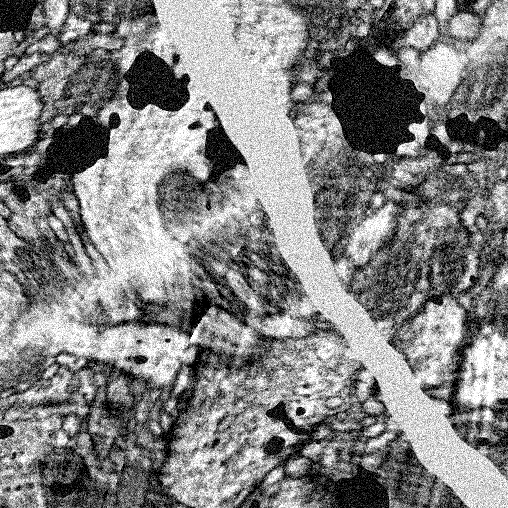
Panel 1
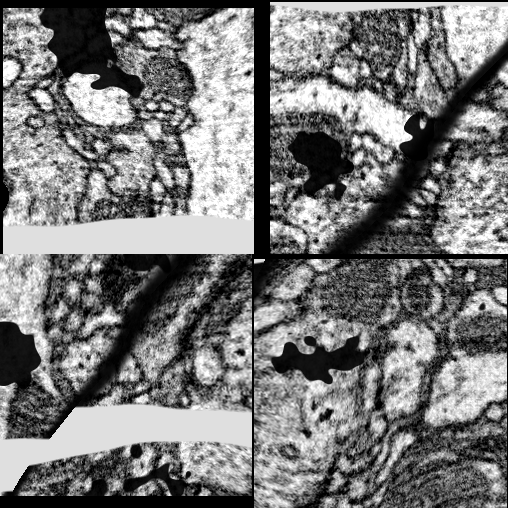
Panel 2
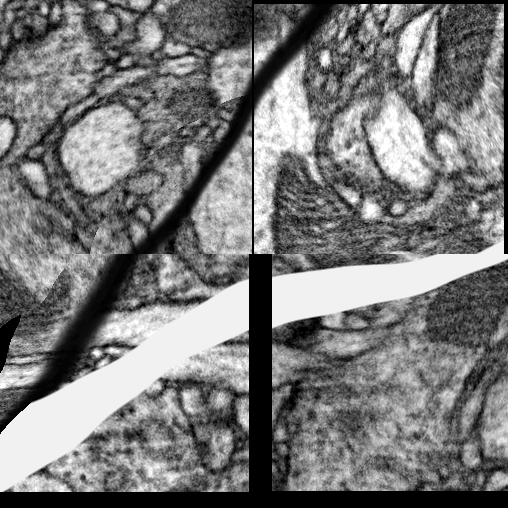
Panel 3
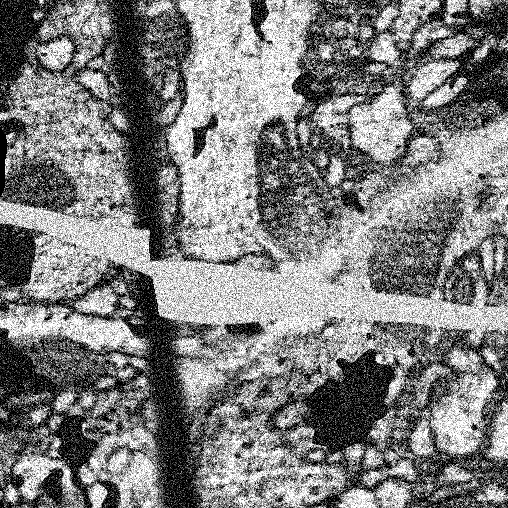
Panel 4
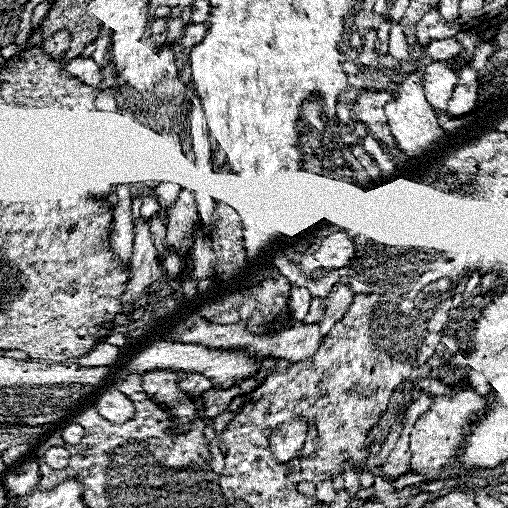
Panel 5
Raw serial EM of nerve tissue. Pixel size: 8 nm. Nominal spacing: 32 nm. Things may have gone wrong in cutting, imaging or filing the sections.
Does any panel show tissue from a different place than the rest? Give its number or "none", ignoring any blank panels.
none

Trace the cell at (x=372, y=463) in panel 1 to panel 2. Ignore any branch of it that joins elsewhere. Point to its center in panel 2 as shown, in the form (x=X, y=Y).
(x=379, y=495)

